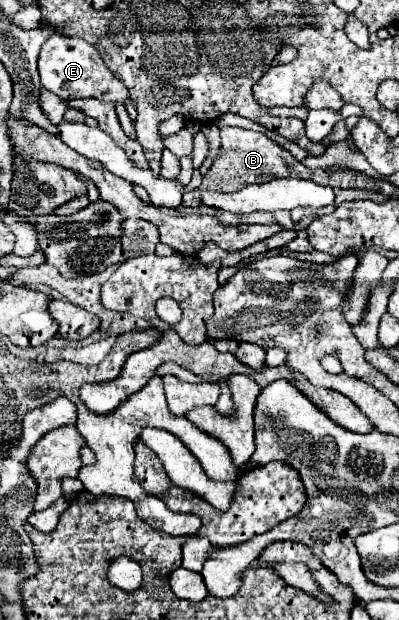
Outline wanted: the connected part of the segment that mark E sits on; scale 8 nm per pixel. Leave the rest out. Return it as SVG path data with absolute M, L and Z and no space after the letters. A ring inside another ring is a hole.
M54 32L40 50L38 56L38 72L40 72L40 84L60 96L62 100L76 100L76 98L98 98L104 102L114 104L126 104L130 102L128 88L108 70L104 60L100 58L98 50L78 36L62 36Z

